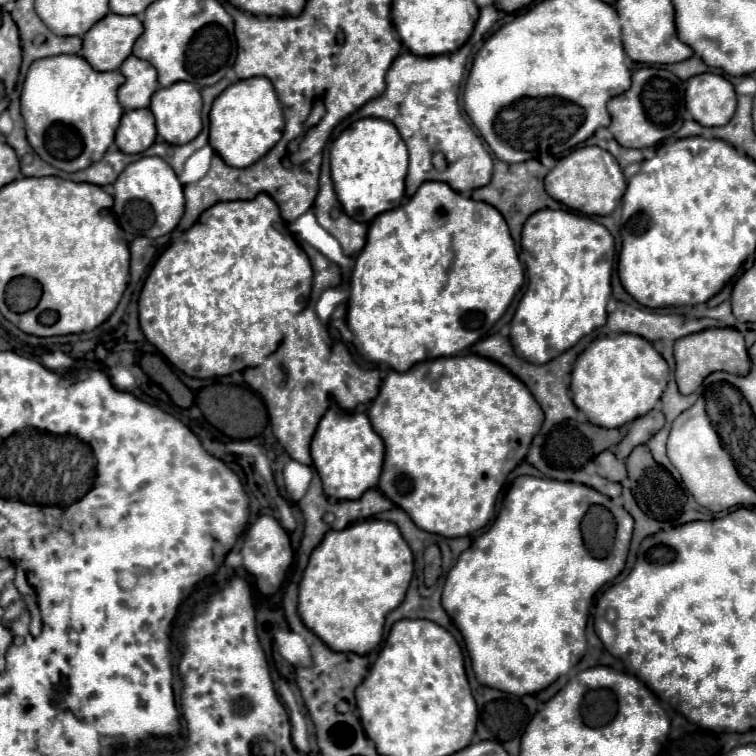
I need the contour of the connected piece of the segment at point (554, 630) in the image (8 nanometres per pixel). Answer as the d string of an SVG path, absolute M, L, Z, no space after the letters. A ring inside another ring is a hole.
M518 476L512 482L492 528L476 538L470 550L460 554L456 566L448 572L442 590L442 606L464 636L480 684L514 696L536 694L578 664L586 652L584 630L592 598L604 584L612 582L624 570L632 528L632 516L590 486L536 476ZM592 504L606 506L616 518L616 542L612 552L602 560L590 558L580 536L582 514L586 514L586 508Z

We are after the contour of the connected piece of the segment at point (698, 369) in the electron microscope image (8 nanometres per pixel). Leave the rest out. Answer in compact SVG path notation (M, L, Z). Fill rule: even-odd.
M708 328L702 330L700 334L688 334L688 338L676 340L674 358L676 358L676 382L682 394L696 392L704 378L712 372L722 370L744 376L750 370L750 358L746 352L744 336L734 328Z

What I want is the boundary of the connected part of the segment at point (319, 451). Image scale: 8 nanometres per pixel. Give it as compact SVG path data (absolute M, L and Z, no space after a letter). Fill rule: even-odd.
M332 406L320 420L312 440L312 460L322 478L324 494L338 500L356 500L376 486L384 462L384 442L372 430L366 412Z

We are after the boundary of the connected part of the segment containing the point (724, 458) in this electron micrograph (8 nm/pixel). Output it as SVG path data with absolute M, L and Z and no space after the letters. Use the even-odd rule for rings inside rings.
M699 398L692 408L684 410L684 414L680 414L672 424L668 436L668 458L680 473L682 486L700 506L712 512L722 512L738 504L754 508L754 490L746 482L740 482L734 460L728 456L706 412L704 398Z

